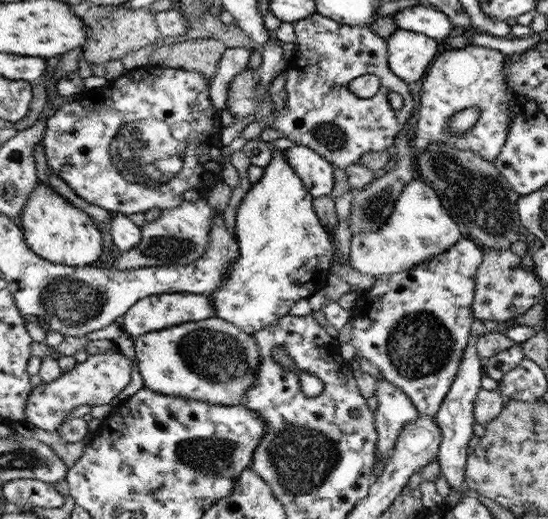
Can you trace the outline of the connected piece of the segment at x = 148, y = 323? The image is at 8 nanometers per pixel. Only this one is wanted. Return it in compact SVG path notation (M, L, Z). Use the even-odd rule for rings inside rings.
M188 292L164 293L152 295L140 299L138 303L128 310L124 315L122 329L126 331L132 339L154 330L170 328L177 323L196 322L215 316L215 308L211 305L209 295L192 294Z

